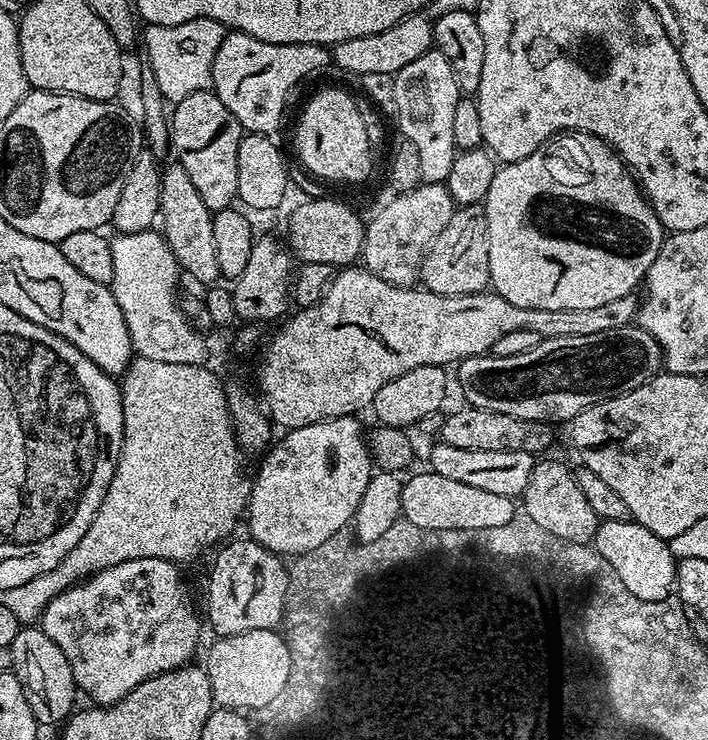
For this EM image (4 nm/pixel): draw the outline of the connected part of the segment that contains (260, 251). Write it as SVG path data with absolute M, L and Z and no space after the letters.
M270 236L257 237L253 241L245 269L238 279L233 281L230 288L237 319L248 324L255 323L254 320L272 322L277 319L276 321L279 321L289 311L288 300L290 304L293 272L291 253L281 241L279 243Z

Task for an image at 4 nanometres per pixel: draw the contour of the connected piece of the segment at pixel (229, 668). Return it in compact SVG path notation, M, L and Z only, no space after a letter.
M263 628L250 630L246 634L219 637L208 652L206 671L210 678L213 701L222 708L249 710L267 709L278 694L284 692L290 678L292 650L289 641L279 631Z

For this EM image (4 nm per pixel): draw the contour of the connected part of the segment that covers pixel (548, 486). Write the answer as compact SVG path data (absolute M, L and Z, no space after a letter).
M548 458L537 459L532 465L530 482L522 497L523 515L534 518L534 522L538 522L542 530L550 530L554 538L579 544L595 541L596 527L601 521L594 514L590 502L586 502L585 496L582 495L575 471L571 467L568 469L566 465L559 464L556 460L544 459Z

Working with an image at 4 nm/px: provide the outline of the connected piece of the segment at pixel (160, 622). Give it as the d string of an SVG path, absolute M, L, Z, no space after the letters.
M134 558L130 562L120 562L94 573L87 580L75 584L73 588L67 588L62 594L55 596L46 606L46 610L39 618L38 626L44 631L46 638L50 638L50 642L57 644L61 648L62 654L66 654L66 662L70 662L70 670L74 674L77 689L83 695L85 692L92 699L89 701L93 705L107 706L116 704L122 698L126 698L126 694L130 694L130 690L134 690L134 686L138 686L163 672L185 667L191 661L188 659L195 654L196 647L200 644L200 620L202 624L202 616L201 613L200 616L196 613L196 604L192 601L192 592L188 589L188 584L184 581L180 568L179 563L163 560L162 558Z

